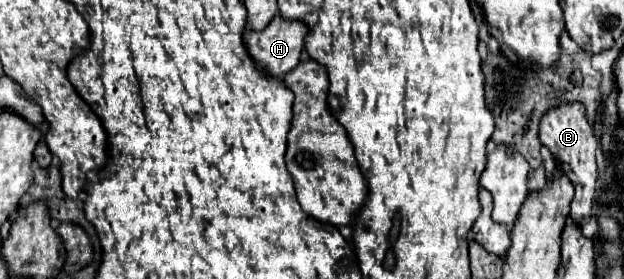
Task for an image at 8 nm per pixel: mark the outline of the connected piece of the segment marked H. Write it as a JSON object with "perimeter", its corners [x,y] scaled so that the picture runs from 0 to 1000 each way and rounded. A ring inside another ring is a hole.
{"perimeter":[[[442,57],[423,108],[391,115],[391,165],[404,215],[436,280],[452,280],[481,222],[490,93]]]}

